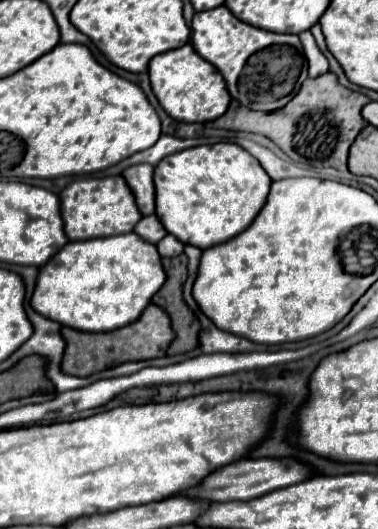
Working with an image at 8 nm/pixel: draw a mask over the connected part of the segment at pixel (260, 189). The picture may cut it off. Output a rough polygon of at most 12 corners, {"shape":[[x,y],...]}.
{"shape":[[240,145],[164,157],[156,215],[184,245],[242,233],[272,179]]}

